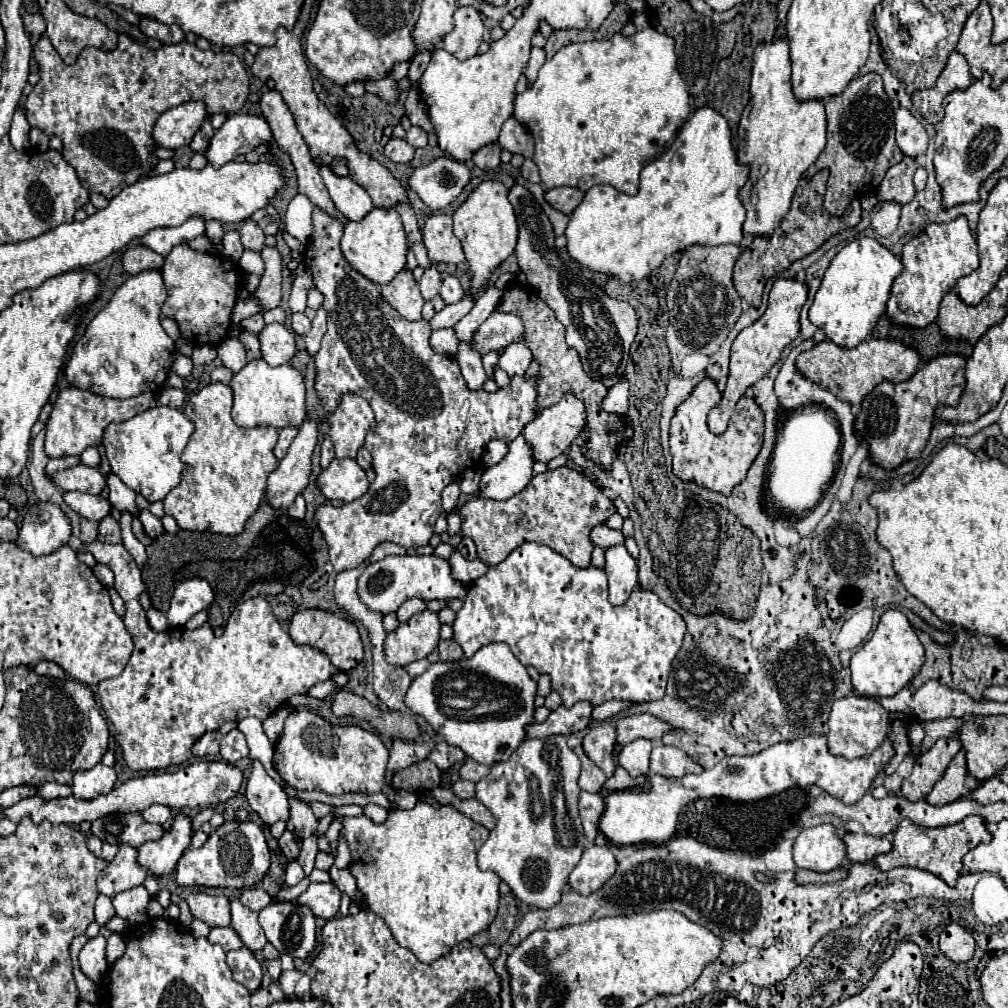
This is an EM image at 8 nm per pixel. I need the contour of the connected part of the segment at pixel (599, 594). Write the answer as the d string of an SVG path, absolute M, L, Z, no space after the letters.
M523 543L503 563L489 567L483 577L469 585L469 593L453 623L453 639L461 645L465 657L473 657L483 645L497 641L507 643L523 665L531 665L539 673L551 675L553 691L561 695L565 707L571 707L577 701L601 705L609 699L633 703L661 699L671 661L681 647L685 629L685 619L653 591L637 587L635 605L615 607L607 599L607 575L603 569L577 569L551 547Z

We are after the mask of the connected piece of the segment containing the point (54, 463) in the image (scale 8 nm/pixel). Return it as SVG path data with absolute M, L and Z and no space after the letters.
M59 457L59 459L51 459L47 463L47 473L53 475L55 471L61 471L61 469L67 469L67 467L75 467L79 463L81 463L79 457Z

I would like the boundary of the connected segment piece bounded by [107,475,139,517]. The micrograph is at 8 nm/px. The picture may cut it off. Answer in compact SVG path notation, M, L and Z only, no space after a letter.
M109 475L107 477L107 485L109 485L109 501L115 509L119 511L127 511L133 517L139 517L139 509L135 505L135 491L131 491L117 475Z

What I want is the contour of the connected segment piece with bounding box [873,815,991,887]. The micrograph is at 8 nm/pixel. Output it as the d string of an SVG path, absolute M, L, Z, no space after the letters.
M971 815L955 825L947 825L947 827L919 827L915 823L911 823L909 819L903 819L899 823L899 827L893 833L893 849L885 855L879 855L873 859L873 863L881 869L881 871L889 871L895 867L917 867L923 871L929 871L937 877L941 877L949 887L955 885L959 873L961 873L961 859L965 853L969 853L971 849L975 849L979 843L989 843L991 835L985 829L983 819L979 819L977 815Z

